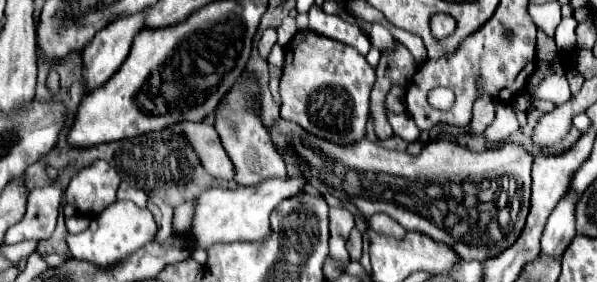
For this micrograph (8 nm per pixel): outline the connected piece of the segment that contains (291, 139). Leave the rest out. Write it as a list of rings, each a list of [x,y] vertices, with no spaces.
[[[279,118],[275,120],[271,126],[267,126],[269,130],[269,136],[271,136],[271,142],[273,146],[279,150],[279,154],[283,156],[283,160],[291,166],[295,166],[299,170],[299,174],[315,188],[319,188],[321,192],[325,194],[333,194],[335,198],[339,200],[347,200],[351,204],[355,204],[365,216],[373,214],[373,212],[385,212],[389,214],[393,220],[397,220],[405,230],[417,230],[417,232],[423,232],[423,234],[429,234],[431,238],[437,238],[445,244],[449,244],[453,250],[457,250],[457,254],[463,258],[463,260],[487,260],[495,254],[501,252],[501,248],[493,248],[489,250],[487,248],[487,242],[485,246],[469,246],[469,242],[461,240],[461,238],[453,238],[451,236],[451,230],[447,228],[441,228],[441,222],[437,220],[435,216],[435,188],[445,184],[445,182],[457,182],[457,180],[493,180],[495,176],[515,176],[515,178],[507,178],[507,180],[513,180],[515,184],[515,192],[511,194],[511,224],[509,224],[509,230],[511,226],[521,226],[521,218],[523,224],[529,213],[530,198],[531,198],[531,162],[534,158],[525,152],[521,146],[517,144],[511,144],[507,142],[505,146],[501,148],[495,148],[495,150],[485,150],[485,152],[469,152],[467,148],[461,148],[459,144],[451,144],[449,140],[433,140],[429,142],[423,152],[419,156],[409,156],[407,152],[393,152],[393,150],[385,150],[377,144],[373,144],[371,140],[363,138],[363,140],[357,140],[353,144],[333,144],[333,142],[327,142],[323,138],[317,138],[313,134],[309,134],[305,128],[297,126],[295,122],[289,122],[285,118]]]

